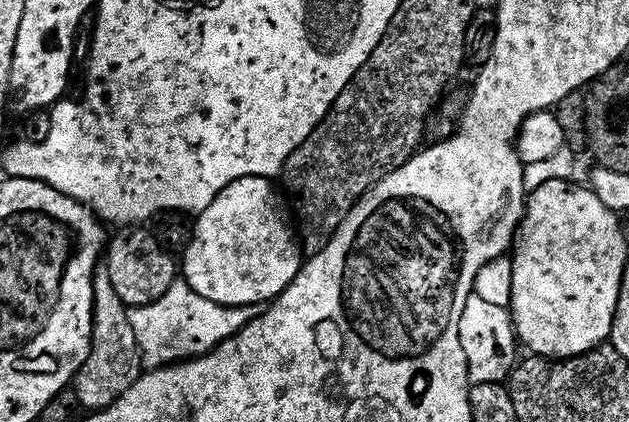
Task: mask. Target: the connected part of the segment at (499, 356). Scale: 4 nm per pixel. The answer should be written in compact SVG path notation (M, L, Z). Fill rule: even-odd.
M473 294L466 301L466 309L462 309L462 325L458 325L458 333L462 341L462 353L466 355L468 378L473 384L503 384L511 376L518 363L518 340L509 308L489 305L482 301L482 297Z

